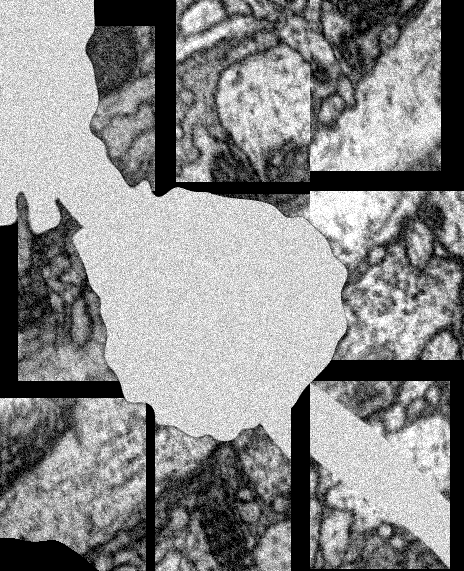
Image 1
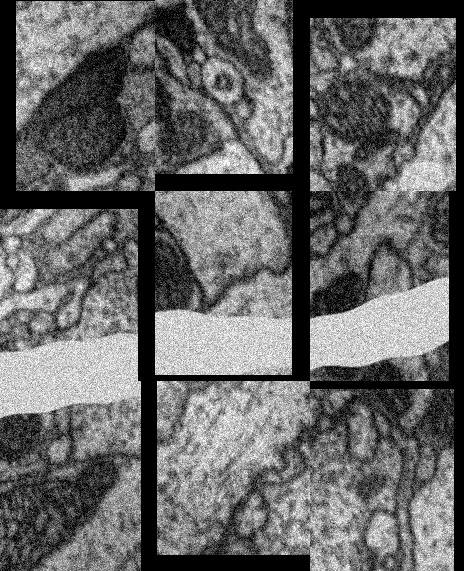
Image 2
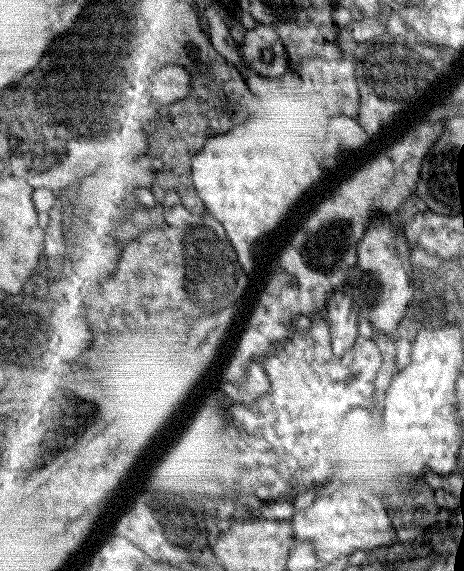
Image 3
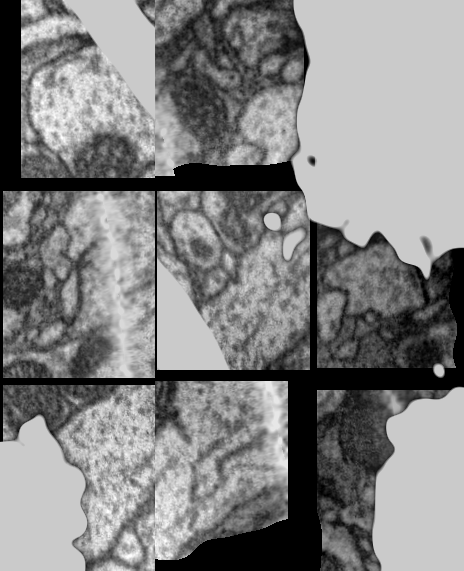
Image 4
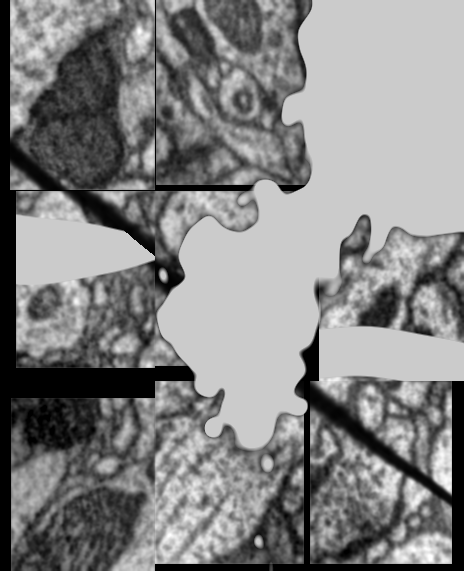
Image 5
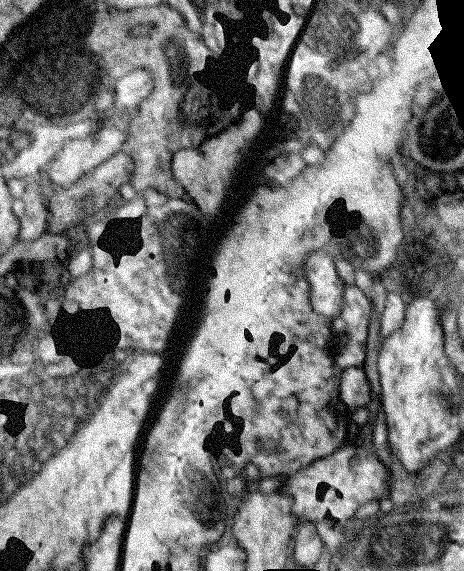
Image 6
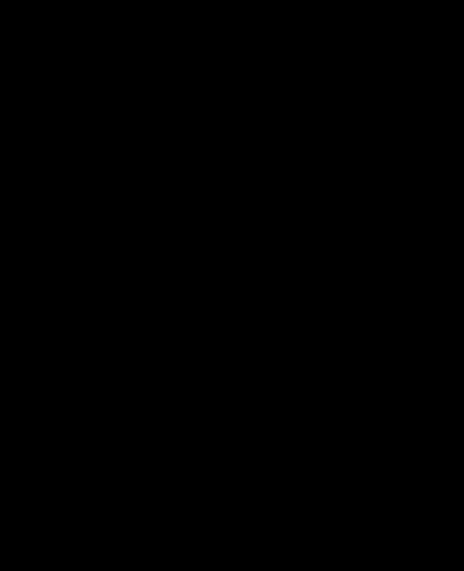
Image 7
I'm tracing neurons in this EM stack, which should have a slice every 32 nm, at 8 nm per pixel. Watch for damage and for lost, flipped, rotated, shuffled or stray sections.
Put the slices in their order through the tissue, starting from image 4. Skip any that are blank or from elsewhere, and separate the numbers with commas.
4, 1, 5, 3, 2, 6

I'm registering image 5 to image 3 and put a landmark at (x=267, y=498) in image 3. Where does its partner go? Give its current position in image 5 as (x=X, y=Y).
(x=340, y=556)

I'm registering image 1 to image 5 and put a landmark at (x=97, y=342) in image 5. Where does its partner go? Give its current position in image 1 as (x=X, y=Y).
(x=41, y=271)

